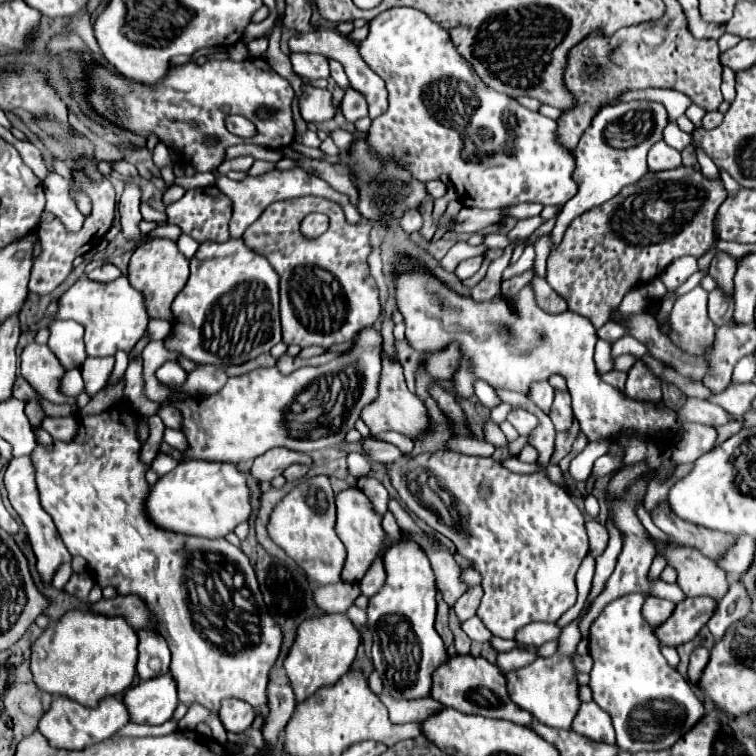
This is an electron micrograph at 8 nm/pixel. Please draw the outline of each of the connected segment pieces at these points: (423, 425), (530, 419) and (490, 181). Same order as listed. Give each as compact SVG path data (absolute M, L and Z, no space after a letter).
M383 354L383 380L379 382L379 398L371 406L363 408L361 420L369 426L373 436L381 434L381 430L395 430L399 434L405 434L411 440L419 440L423 436L429 436L431 428L433 428L433 422L431 422L429 412L423 406L423 402L407 390L401 364L391 362L385 354Z
M523 408L511 410L511 412L507 414L507 420L509 420L509 422L515 426L515 430L517 430L519 434L523 434L523 436L527 436L527 434L535 428L535 416L529 414L529 412L523 410Z
M389 8L387 12L381 12L377 18L371 20L369 36L363 42L361 40L355 42L355 46L359 48L359 54L369 64L369 68L385 80L387 90L389 90L389 104L391 106L385 114L381 114L372 121L371 130L369 130L369 136L367 136L367 146L373 152L373 156L381 162L381 166L387 166L387 164L395 162L397 166L407 170L415 180L419 180L423 184L427 184L431 180L437 180L441 174L447 174L451 178L463 206L501 208L501 206L519 204L519 202L541 202L541 204L547 206L547 204L563 204L575 194L575 182L571 182L571 170L575 168L575 158L573 158L573 152L559 142L557 122L543 116L543 114L539 114L539 112L533 112L533 110L521 106L515 98L511 98L507 94L501 94L501 92L495 92L485 82L481 82L481 78L475 74L473 66L453 46L447 30L443 30L439 24L435 24L431 18L427 18L427 14L423 14L415 8Z

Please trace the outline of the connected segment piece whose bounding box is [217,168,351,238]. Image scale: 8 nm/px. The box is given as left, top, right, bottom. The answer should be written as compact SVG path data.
M293 168L293 170L271 170L271 172L265 172L261 176L249 176L241 182L235 182L227 176L217 176L217 186L219 190L231 198L233 202L233 216L229 220L229 234L231 238L241 238L243 232L263 214L263 210L273 204L273 202L279 202L279 200L289 200L289 198L299 198L299 196L321 196L321 198L327 198L327 200L333 200L337 202L347 216L351 216L351 202L345 194L333 190L323 178L315 176L315 174L309 174L305 172L303 168Z

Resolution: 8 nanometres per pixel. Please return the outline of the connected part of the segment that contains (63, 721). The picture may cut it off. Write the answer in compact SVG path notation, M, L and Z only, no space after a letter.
M55 696L51 702L51 708L41 716L39 720L39 732L47 738L47 742L53 748L63 748L63 750L83 750L93 744L99 744L107 738L111 738L119 728L123 728L129 722L127 708L119 698L107 696L99 700L97 708L85 708L69 698Z

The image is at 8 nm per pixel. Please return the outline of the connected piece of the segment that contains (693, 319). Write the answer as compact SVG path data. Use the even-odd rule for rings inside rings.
M701 286L693 288L691 292L677 298L673 310L671 310L671 326L675 326L675 344L687 342L687 346L679 346L681 350L703 356L699 350L691 350L691 346L707 346L711 338L715 336L715 324L711 322L707 314L707 302L709 292Z

